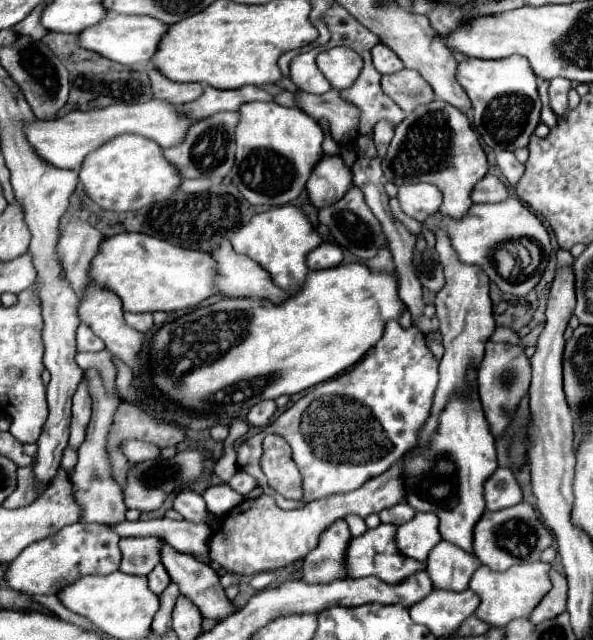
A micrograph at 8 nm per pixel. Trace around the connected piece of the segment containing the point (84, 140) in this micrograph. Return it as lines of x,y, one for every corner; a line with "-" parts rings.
149,100
141,104
111,104
105,108
91,108
91,110
71,110
63,118
55,120
33,120
23,124
23,134
35,154
45,160
47,164
63,170
79,170
83,160
103,146
107,140
119,134
139,134
159,142
161,148
175,146
193,122
183,118
177,110
179,106
163,102
163,100

